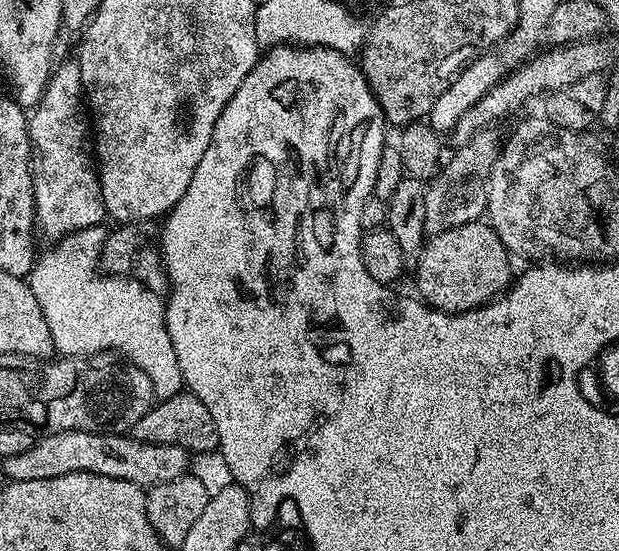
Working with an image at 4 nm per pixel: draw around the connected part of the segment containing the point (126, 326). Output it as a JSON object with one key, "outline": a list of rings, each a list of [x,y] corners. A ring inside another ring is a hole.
{"outline":[[[98,224],[63,235],[52,249],[35,260],[27,278],[48,322],[54,348],[69,358],[112,350],[146,373],[158,399],[177,395],[184,384],[176,351],[168,337],[165,302],[132,277],[97,272],[108,238],[104,228]]]}

